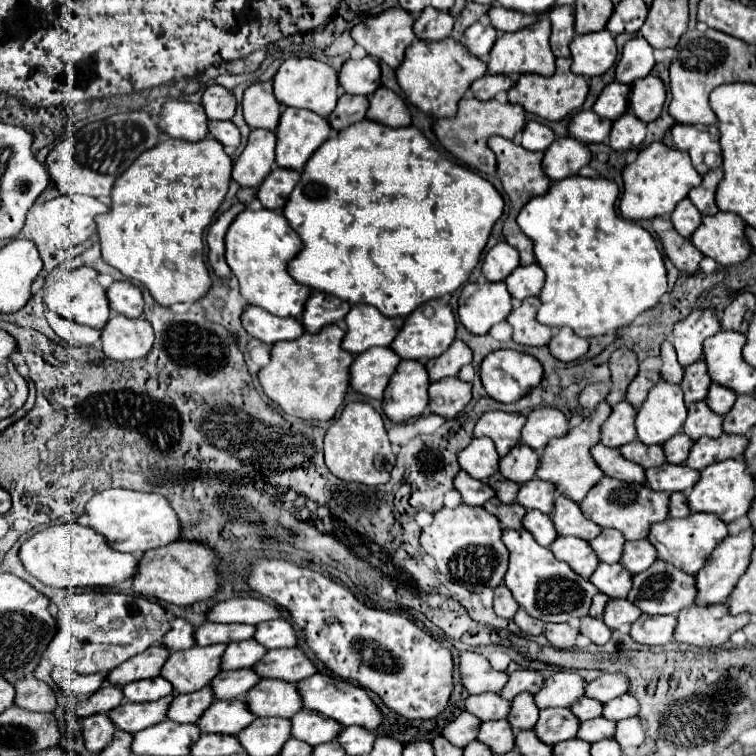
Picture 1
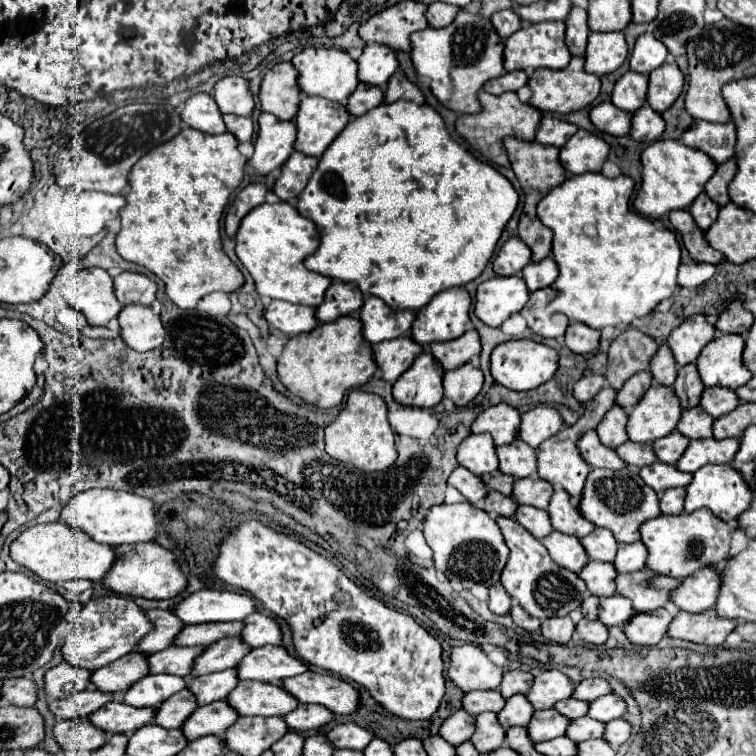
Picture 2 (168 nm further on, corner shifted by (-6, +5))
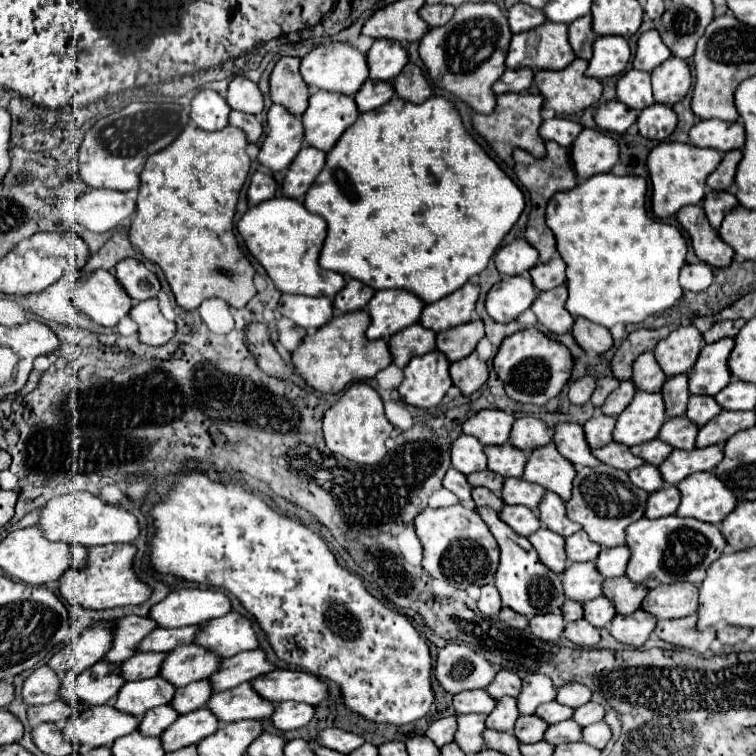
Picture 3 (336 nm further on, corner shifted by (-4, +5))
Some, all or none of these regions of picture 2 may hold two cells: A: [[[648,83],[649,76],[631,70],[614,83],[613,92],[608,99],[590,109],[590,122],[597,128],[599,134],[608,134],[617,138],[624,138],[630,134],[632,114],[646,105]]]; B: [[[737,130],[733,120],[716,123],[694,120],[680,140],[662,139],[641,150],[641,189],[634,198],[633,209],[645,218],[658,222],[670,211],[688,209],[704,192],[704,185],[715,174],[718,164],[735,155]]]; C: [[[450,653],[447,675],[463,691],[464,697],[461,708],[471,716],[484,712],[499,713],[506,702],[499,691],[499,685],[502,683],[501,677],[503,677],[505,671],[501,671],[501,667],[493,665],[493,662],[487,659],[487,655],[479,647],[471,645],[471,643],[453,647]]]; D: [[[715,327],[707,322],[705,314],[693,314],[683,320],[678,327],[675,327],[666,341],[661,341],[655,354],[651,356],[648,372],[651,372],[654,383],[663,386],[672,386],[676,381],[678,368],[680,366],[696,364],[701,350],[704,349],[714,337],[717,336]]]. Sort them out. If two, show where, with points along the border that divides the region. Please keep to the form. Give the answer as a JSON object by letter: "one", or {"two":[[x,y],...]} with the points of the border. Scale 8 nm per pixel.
{"A":{"two":[[608,99],[620,107],[631,114]]},"B":{"two":[[679,140],[691,148],[703,150],[717,164]]},"C":{"two":[[498,690],[496,688],[475,689],[469,690],[464,694]]},"D":{"two":[[665,341],[672,354],[679,366]]}}

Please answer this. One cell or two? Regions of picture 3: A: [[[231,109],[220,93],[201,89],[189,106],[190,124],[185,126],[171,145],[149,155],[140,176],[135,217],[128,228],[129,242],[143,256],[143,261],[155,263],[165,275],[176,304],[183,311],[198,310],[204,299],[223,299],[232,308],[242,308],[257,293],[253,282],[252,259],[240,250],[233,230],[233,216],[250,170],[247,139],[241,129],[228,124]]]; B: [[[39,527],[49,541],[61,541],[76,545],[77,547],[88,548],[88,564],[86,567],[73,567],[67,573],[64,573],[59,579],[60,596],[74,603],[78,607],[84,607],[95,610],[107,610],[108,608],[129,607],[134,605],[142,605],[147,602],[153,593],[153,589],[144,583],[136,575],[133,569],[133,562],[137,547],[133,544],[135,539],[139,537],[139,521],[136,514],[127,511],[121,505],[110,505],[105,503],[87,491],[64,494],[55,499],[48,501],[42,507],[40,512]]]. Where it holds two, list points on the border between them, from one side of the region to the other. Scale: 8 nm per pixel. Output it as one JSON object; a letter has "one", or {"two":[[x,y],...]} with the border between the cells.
{"A":{"two":[[191,123],[209,131],[218,130],[228,124]]},"B":{"two":[[132,542],[113,542],[87,547]]}}

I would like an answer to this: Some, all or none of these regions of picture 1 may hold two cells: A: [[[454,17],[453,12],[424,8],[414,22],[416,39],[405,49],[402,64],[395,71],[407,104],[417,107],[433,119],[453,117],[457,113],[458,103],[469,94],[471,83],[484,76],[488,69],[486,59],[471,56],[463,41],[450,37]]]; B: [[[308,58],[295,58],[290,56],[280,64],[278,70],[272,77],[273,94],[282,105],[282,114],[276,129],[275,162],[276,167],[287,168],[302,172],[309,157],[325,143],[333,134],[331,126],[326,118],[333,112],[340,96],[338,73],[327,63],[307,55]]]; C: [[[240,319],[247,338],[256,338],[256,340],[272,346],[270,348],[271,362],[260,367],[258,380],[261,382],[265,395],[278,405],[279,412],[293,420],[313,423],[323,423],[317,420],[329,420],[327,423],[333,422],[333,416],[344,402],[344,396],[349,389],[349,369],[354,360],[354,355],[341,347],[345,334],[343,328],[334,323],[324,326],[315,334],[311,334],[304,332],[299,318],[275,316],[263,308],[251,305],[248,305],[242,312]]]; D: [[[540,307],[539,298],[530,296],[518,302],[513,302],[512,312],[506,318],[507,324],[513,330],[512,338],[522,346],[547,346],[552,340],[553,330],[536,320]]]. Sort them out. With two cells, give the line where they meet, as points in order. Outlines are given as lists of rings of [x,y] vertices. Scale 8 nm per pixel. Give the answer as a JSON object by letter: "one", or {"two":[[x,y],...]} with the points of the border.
{"A":{"two":[[449,37],[432,41],[416,39]]},"B":{"two":[[283,108],[291,106],[309,109],[325,119]]},"C":{"two":[[304,333],[296,338],[279,340],[271,345]]},"D":"one"}

